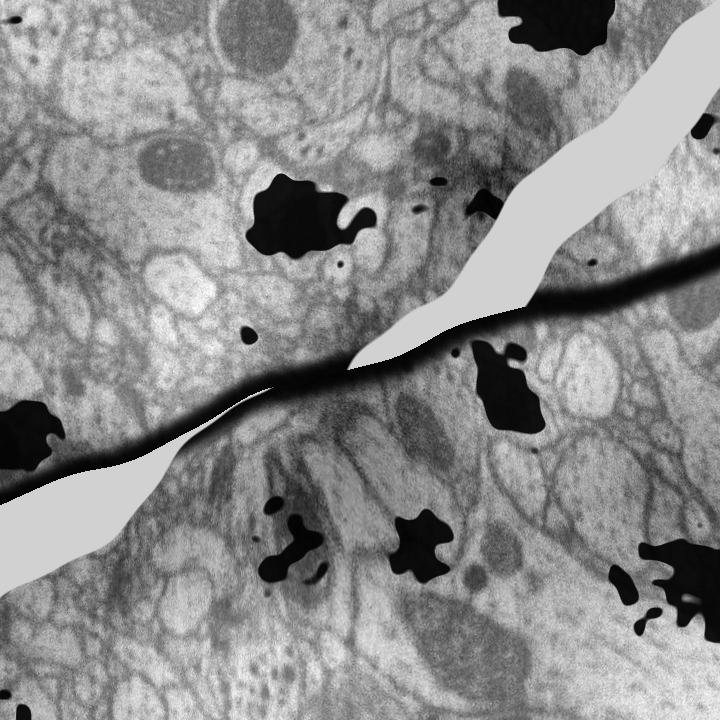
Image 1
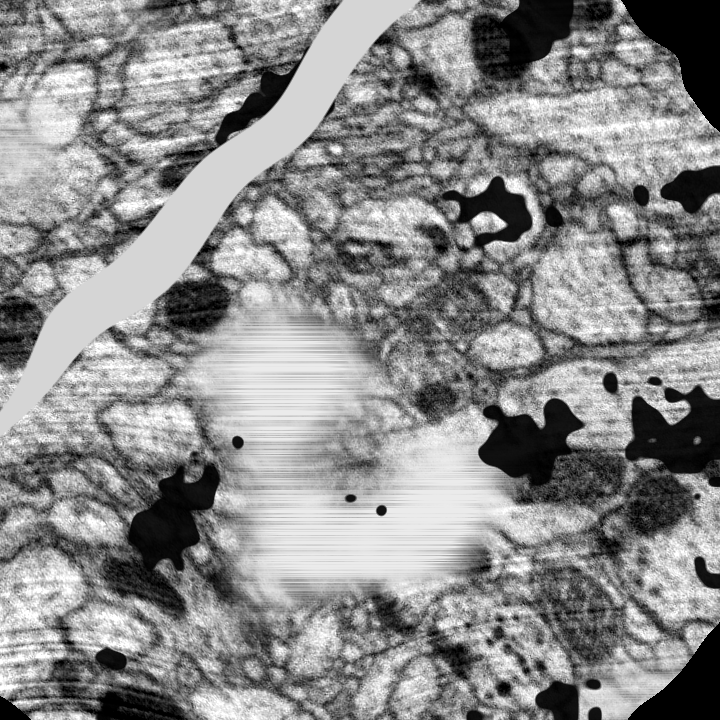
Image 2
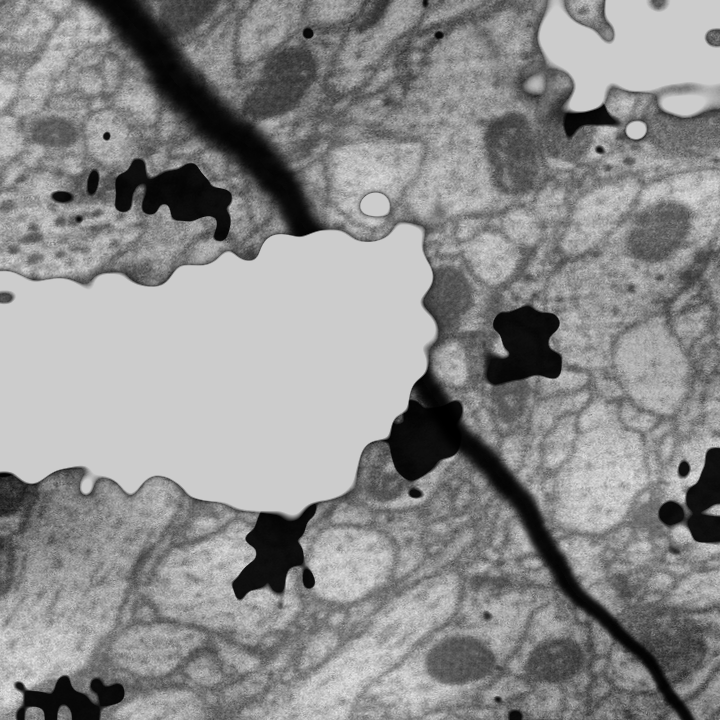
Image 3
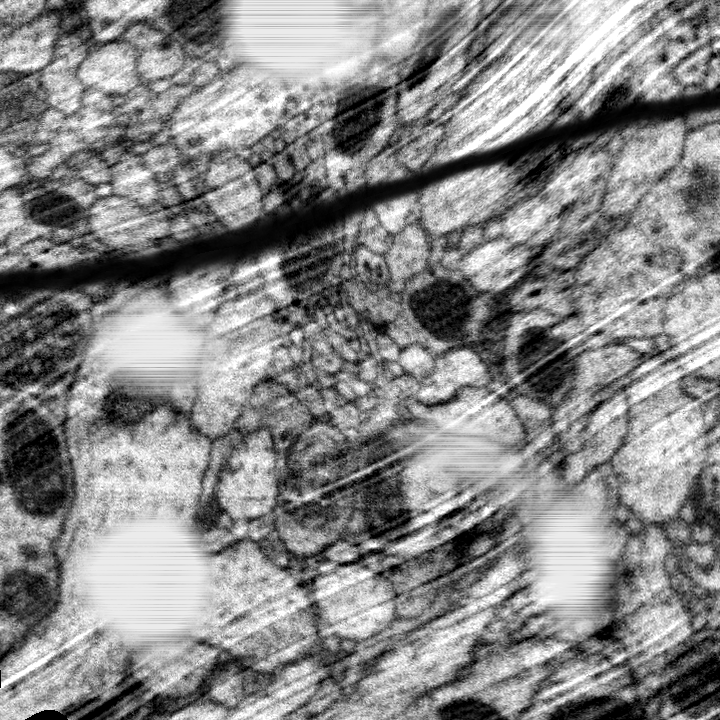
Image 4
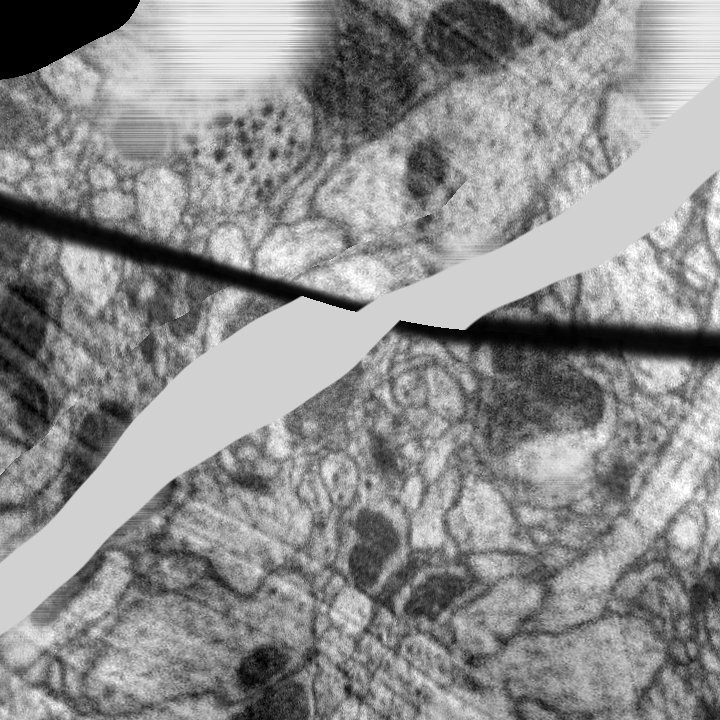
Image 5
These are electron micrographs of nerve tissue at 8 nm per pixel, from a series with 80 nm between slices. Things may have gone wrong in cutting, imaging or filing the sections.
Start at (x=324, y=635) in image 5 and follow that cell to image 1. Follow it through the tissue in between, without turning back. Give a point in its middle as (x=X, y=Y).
(x=241, y=155)

